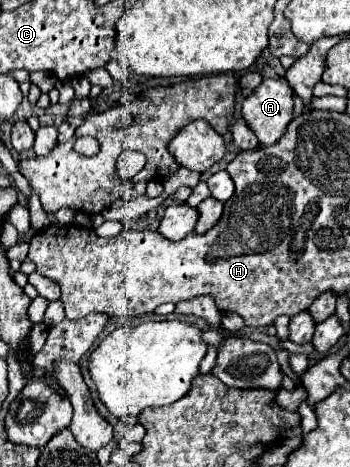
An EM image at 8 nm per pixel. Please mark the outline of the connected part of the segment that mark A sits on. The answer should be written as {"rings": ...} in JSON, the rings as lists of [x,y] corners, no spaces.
{"rings":[[[284,77],[264,79],[242,103],[242,117],[256,133],[260,145],[276,143],[292,121],[294,93]]]}

